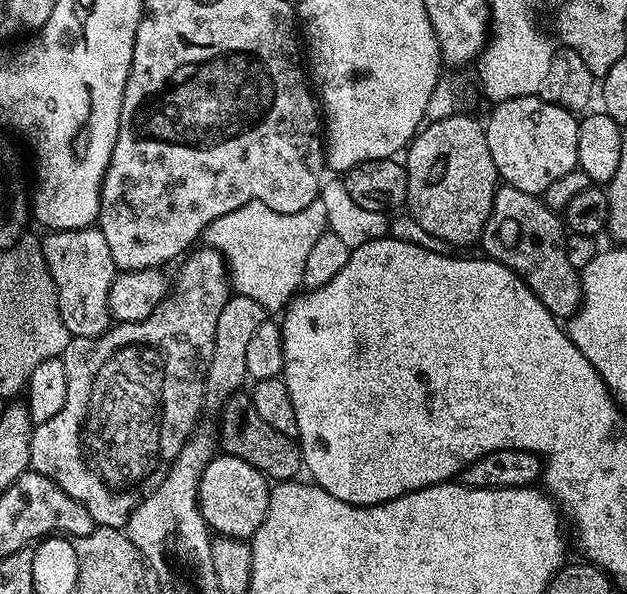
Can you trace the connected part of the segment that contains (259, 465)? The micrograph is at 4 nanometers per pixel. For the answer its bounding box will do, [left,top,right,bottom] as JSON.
[217,393,303,483]

